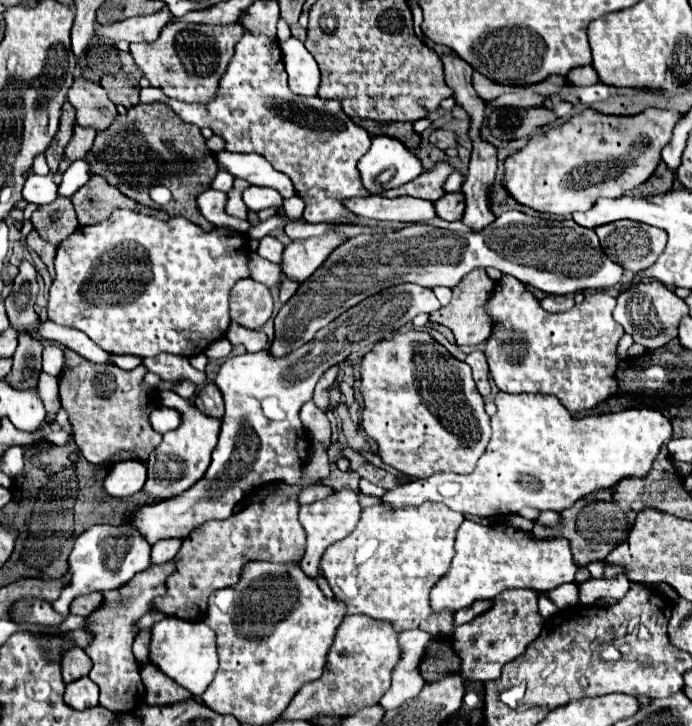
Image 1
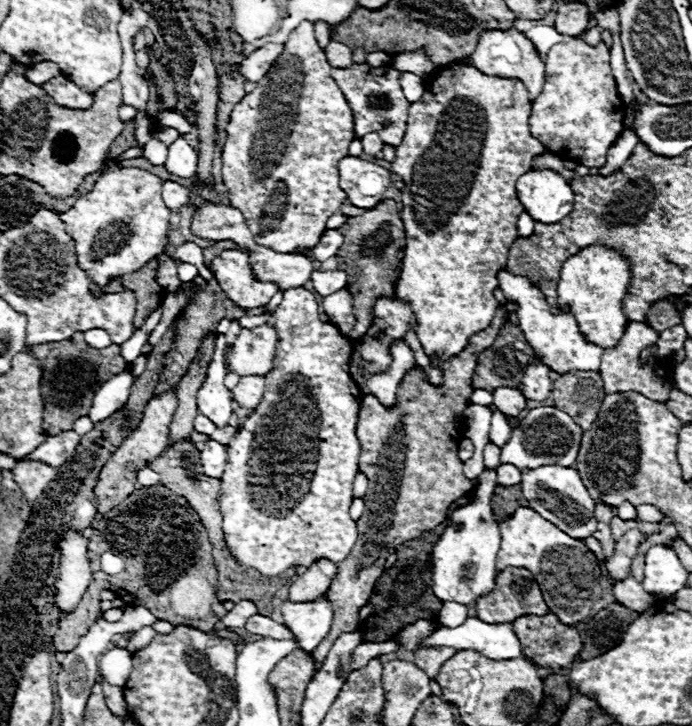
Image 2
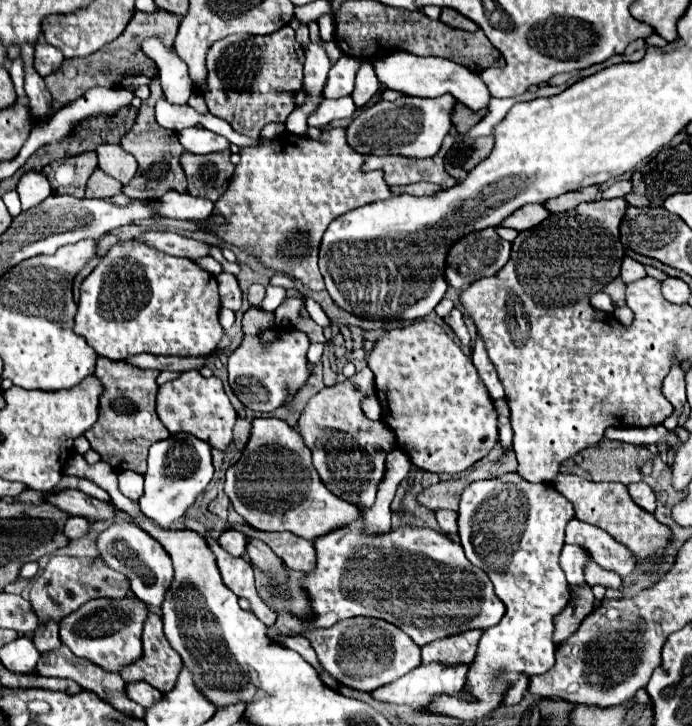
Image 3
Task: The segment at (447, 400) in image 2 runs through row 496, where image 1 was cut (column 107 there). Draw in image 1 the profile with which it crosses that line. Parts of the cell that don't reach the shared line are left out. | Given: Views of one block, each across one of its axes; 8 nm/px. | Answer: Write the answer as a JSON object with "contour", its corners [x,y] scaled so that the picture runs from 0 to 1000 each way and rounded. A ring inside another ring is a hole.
{"contour":[[[92,482],[95,490],[95,515],[87,523],[87,556],[98,567],[98,579],[104,584],[104,601],[121,625],[121,631],[133,639],[153,639],[171,623],[194,623],[202,634],[214,634],[217,623],[234,609],[234,601],[217,587],[217,567],[228,559],[228,543],[208,526],[208,515],[214,512],[208,501],[194,510],[173,510],[162,501],[136,501],[124,493],[113,490],[104,482]]]}

